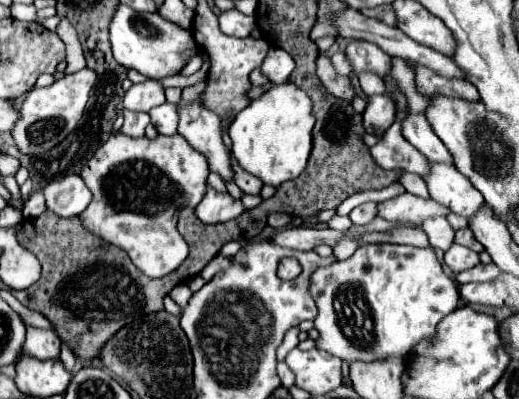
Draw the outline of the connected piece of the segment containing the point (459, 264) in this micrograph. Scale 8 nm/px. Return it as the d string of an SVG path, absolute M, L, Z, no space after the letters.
M453 243L445 253L445 263L453 273L459 273L459 271L465 271L465 269L479 265L479 255L469 247Z

